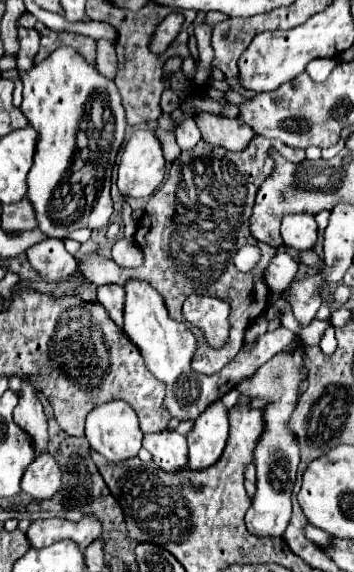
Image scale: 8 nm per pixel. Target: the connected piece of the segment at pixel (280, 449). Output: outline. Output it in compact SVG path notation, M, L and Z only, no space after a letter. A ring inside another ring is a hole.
M288 349L276 353L268 363L264 363L250 379L244 379L236 389L240 395L250 395L252 399L268 401L262 411L266 411L266 431L262 439L258 439L258 447L254 449L254 465L256 465L256 493L252 497L252 505L246 513L246 527L250 533L258 537L282 537L288 519L292 513L292 487L296 481L296 469L300 463L298 439L294 439L294 431L290 431L290 415L298 403L300 383L306 381L306 367L302 367L304 349L298 355L290 355Z

